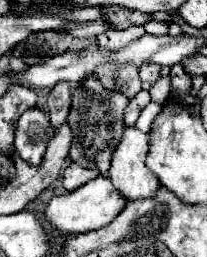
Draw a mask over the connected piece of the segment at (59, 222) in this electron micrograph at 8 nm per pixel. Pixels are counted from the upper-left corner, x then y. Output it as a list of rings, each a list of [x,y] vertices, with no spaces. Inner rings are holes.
[[[97,177],[89,183],[85,183],[83,187],[75,189],[73,193],[53,197],[45,211],[45,217],[53,225],[53,229],[67,231],[67,233],[87,233],[87,231],[95,231],[95,229],[107,225],[109,221],[113,221],[115,215],[119,215],[125,205],[127,205],[127,199],[113,187],[111,179]]]

